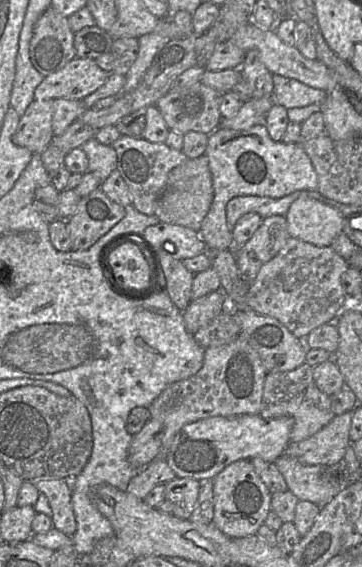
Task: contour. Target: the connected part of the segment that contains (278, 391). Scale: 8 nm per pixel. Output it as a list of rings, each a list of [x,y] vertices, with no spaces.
[[[305,362],[291,371],[267,374],[259,415],[264,419],[292,417],[294,425],[290,432],[290,442],[299,442],[322,429],[336,414],[332,410],[330,396],[322,392],[315,384],[313,366]]]

